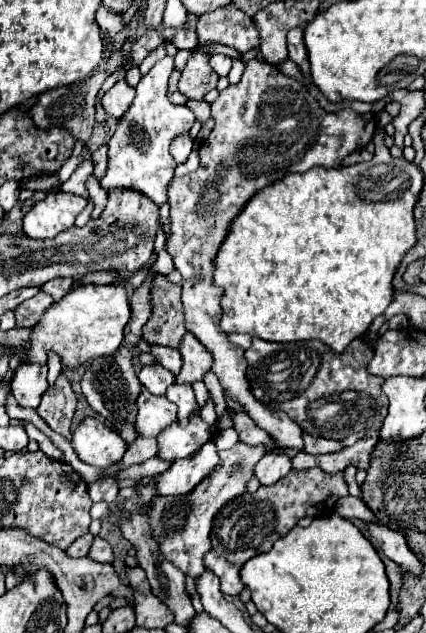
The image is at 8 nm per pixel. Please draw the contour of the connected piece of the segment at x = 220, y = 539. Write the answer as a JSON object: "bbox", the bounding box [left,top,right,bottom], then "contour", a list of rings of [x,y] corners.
{"bbox":[204,468,348,596],"contour":[[[292,468],[292,472],[280,482],[272,486],[260,486],[256,492],[244,492],[226,502],[214,516],[210,532],[212,550],[204,556],[206,568],[212,568],[214,574],[220,578],[222,594],[238,596],[244,588],[240,580],[240,568],[244,566],[244,562],[262,552],[268,552],[278,538],[286,536],[296,526],[296,522],[308,514],[308,508],[318,506],[328,498],[330,502],[336,502],[344,496],[348,496],[348,486],[342,472],[326,474],[322,468]]]}

